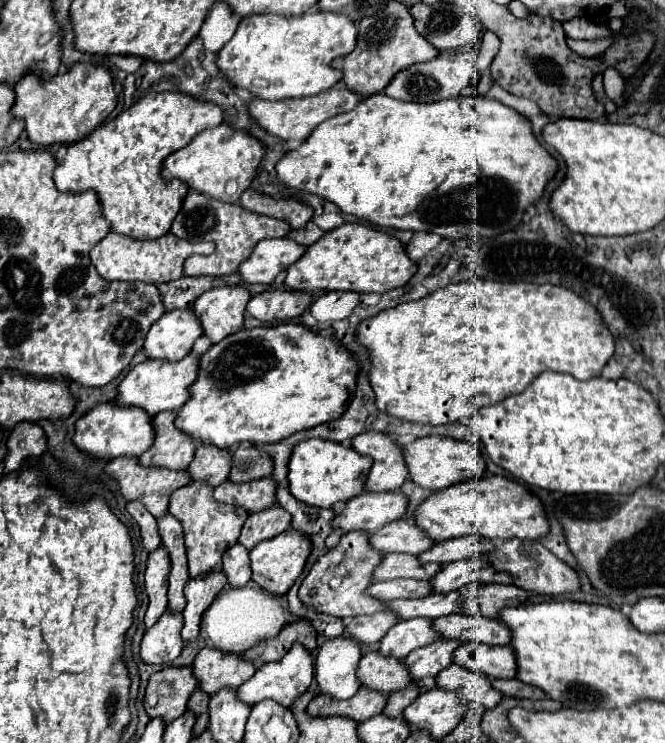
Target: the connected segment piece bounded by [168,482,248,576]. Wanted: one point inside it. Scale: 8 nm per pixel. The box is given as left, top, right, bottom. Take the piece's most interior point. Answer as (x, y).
(210, 528)

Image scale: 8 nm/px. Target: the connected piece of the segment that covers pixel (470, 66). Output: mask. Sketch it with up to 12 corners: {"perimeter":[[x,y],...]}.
{"perimeter":[[477,50],[440,52],[400,70],[384,94],[456,98],[478,76]]}

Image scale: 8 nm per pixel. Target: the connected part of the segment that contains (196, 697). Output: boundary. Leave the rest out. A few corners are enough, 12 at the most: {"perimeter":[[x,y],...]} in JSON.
{"perimeter":[[204,690],[196,692],[188,700],[188,708],[208,720],[210,696]]}

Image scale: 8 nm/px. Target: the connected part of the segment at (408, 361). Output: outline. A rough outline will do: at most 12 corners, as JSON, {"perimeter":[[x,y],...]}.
{"perimeter":[[470,278],[360,324],[376,406],[448,424],[614,338],[554,284]]}

